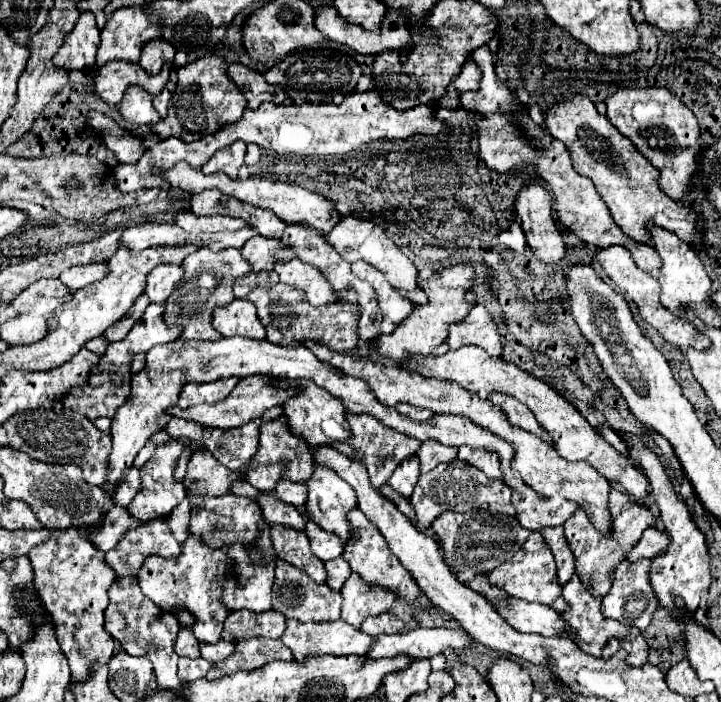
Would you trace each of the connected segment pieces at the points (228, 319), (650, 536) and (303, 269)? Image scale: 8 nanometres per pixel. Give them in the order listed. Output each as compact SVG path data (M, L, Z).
M235 298L231 304L215 308L213 328L221 336L245 336L255 340L265 338L265 328L257 318L257 310L245 298Z
M647 528L639 540L639 544L627 554L629 562L641 560L641 558L655 558L659 552L665 552L669 544L669 536L665 532L659 532L657 528Z
M299 258L279 260L275 264L275 272L279 274L281 282L293 284L295 288L303 290L307 294L309 304L313 306L331 304L335 300L335 292L331 292L331 284L323 280L323 274L313 264L301 262Z

